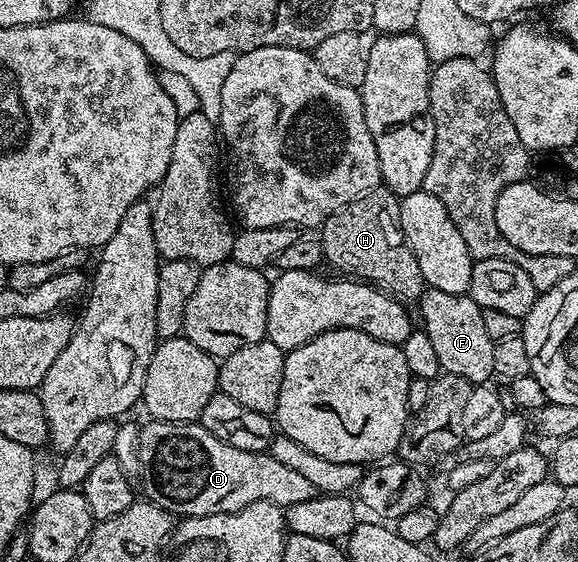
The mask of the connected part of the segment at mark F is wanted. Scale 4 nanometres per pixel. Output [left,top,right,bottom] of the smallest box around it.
[417,288,495,386]

